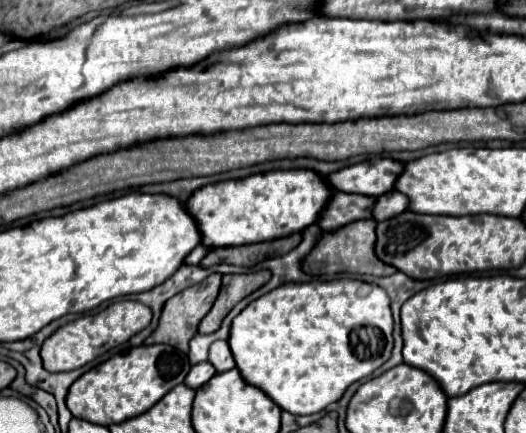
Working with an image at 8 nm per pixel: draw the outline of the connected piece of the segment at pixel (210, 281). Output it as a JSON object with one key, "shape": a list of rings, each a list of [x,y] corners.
{"shape":[[[211,273],[205,281],[177,293],[175,297],[171,297],[165,307],[163,307],[163,313],[161,313],[161,319],[159,319],[159,325],[157,329],[145,339],[145,345],[153,345],[153,343],[165,343],[165,345],[171,345],[183,353],[187,353],[189,349],[189,341],[191,337],[197,333],[197,325],[199,321],[209,313],[209,309],[213,307],[217,295],[219,295],[219,287],[221,287],[221,273]]]}

